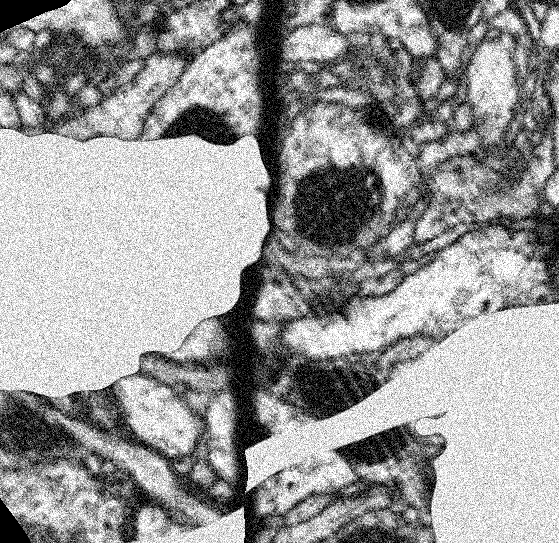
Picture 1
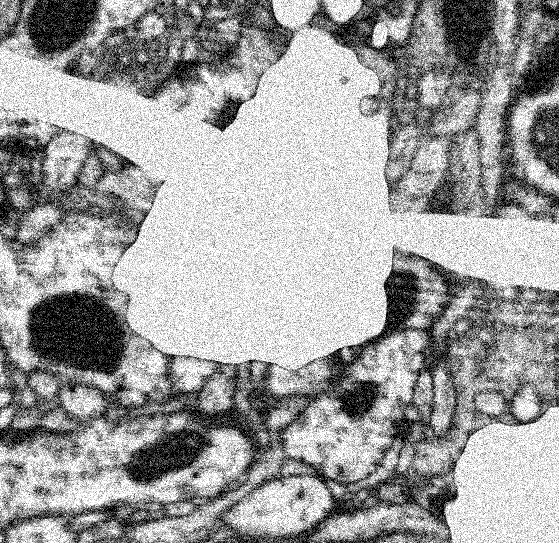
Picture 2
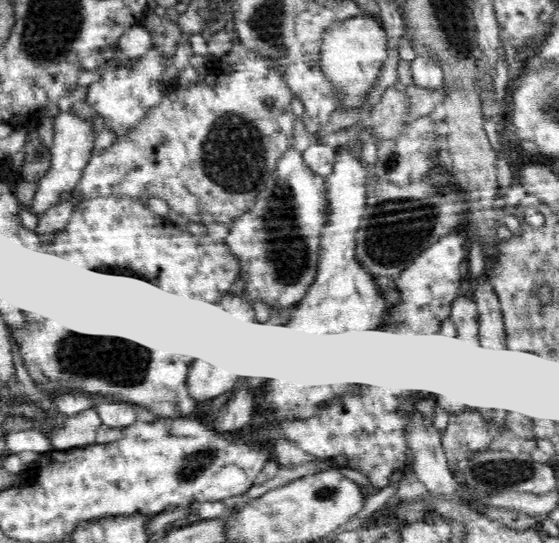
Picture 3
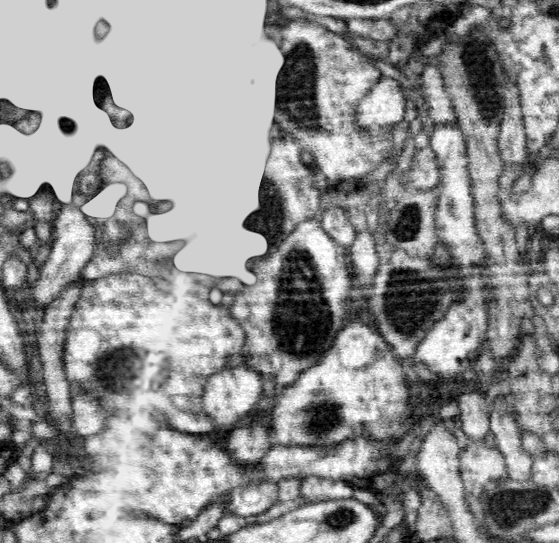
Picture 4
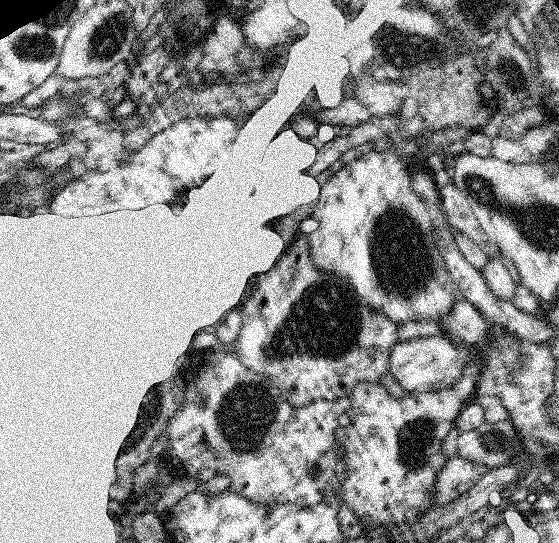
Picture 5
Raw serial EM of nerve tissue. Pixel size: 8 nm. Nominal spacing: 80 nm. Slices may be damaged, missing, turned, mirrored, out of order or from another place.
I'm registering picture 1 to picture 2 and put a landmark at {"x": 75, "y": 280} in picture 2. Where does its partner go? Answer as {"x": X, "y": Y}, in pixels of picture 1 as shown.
{"x": 247, "y": 127}

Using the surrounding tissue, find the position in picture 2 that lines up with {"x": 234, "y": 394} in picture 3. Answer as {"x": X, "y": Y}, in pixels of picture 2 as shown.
{"x": 209, "y": 396}

